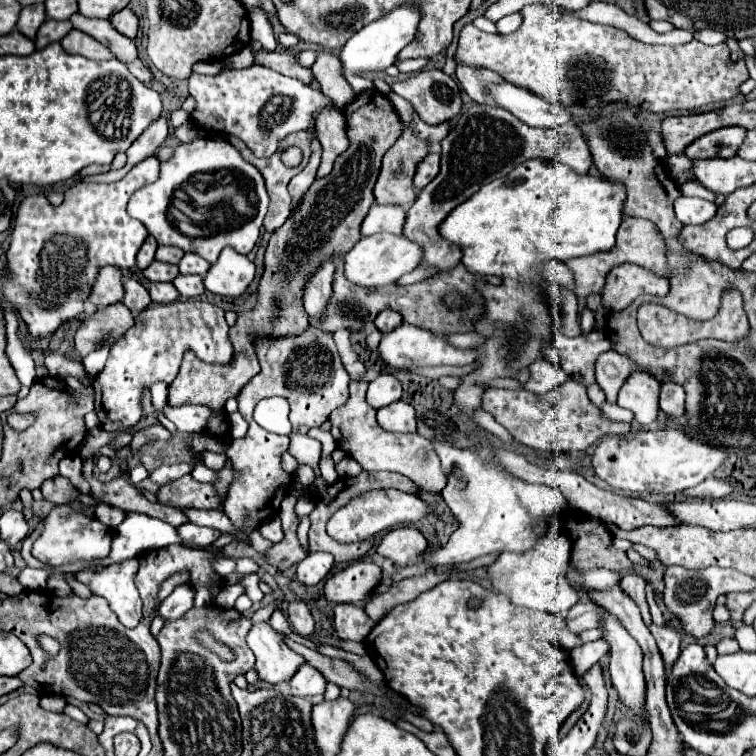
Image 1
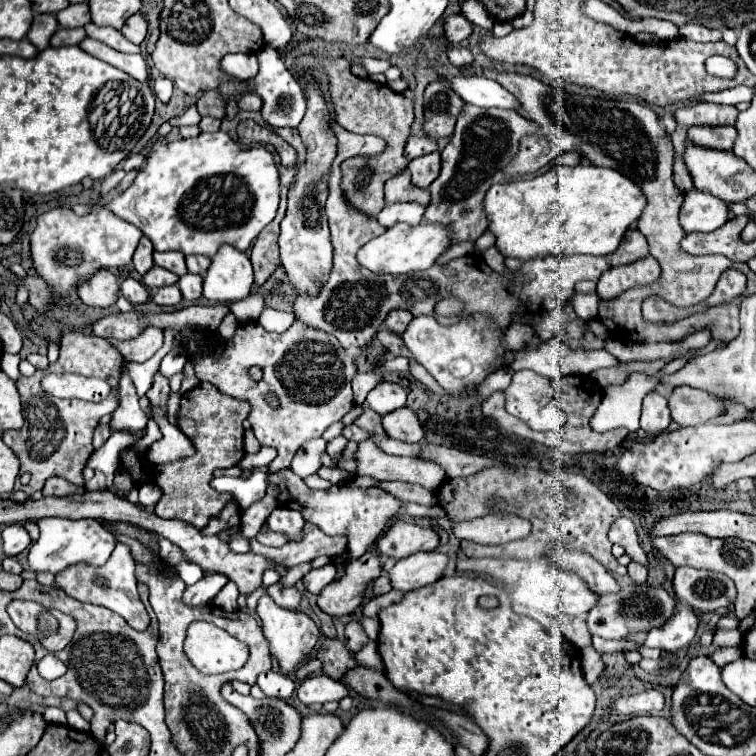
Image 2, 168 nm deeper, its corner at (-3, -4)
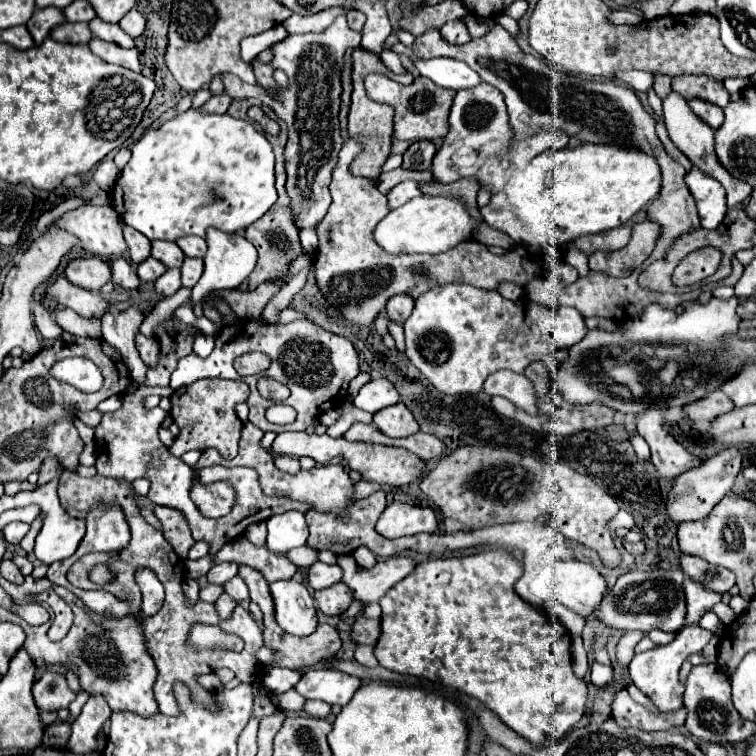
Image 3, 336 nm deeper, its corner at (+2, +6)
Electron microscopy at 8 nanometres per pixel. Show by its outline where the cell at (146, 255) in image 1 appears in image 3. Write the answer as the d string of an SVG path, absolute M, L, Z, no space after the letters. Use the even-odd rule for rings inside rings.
M124 226L124 240L128 244L130 260L134 264L140 264L144 258L150 256L150 240L144 238L140 232L136 232L132 226Z

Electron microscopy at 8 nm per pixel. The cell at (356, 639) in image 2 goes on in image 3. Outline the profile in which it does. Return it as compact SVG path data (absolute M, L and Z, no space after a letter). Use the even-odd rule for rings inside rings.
M360 614L352 624L350 634L356 644L376 644L380 636L380 620L370 620Z

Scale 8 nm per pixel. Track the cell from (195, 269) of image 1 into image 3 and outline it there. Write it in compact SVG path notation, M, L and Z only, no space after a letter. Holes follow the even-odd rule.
M184 236L176 240L176 244L188 258L202 258L206 254L206 240L200 236Z

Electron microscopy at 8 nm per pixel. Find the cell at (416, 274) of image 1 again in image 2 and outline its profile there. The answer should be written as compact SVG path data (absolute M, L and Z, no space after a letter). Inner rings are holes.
M466 241L458 244L452 245L445 254L442 254L438 260L438 264L445 264L454 258L459 258L465 255L474 253L474 242Z

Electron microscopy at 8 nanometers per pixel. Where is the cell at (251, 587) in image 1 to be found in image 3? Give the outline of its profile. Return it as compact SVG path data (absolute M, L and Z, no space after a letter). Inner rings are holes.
M280 580L270 584L274 600L274 618L278 626L294 636L308 636L318 626L314 600L304 584Z

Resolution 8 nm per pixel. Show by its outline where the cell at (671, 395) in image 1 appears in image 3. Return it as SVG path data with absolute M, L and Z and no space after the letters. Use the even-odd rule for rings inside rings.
M714 390L710 392L706 398L700 398L696 402L690 402L686 404L682 410L684 414L690 418L690 420L714 420L716 416L724 414L724 412L730 412L734 408L732 400L722 392L722 390Z

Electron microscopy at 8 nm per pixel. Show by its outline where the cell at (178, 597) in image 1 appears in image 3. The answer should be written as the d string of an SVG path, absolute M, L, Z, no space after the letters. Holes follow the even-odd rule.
M222 562L222 564L212 566L212 568L208 570L206 582L208 582L208 584L220 584L220 586L222 586L226 580L234 578L236 572L238 572L238 564L236 564L236 562Z

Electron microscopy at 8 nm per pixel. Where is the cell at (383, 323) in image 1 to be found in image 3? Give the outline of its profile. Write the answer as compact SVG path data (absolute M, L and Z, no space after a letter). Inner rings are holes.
M406 294L392 296L392 298L388 300L388 306L386 306L388 318L390 318L392 322L400 322L400 324L410 316L412 308L414 308L414 298L410 298L410 296L406 296Z

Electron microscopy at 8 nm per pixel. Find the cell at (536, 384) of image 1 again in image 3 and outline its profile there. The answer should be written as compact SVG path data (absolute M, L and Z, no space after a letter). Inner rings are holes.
M508 370L494 372L484 382L484 392L490 396L508 398L516 408L528 412L530 416L540 412L534 384L524 374L516 374L516 372L508 372Z

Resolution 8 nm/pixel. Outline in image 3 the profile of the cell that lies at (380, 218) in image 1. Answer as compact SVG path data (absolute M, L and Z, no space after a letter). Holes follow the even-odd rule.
M402 182L402 184L398 184L398 186L394 186L390 192L388 192L388 206L390 206L390 210L394 210L394 208L398 208L398 206L402 206L402 204L406 204L408 200L412 200L412 198L416 198L416 196L420 196L422 192L420 192L420 188L418 188L418 184L416 182Z

